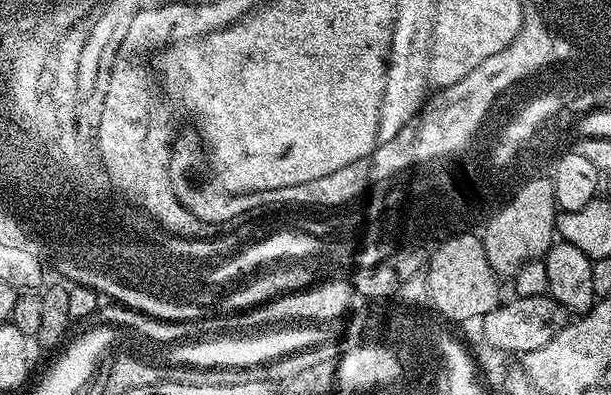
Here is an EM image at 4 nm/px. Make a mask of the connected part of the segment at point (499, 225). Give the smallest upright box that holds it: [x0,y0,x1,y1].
[481,177,557,276]

